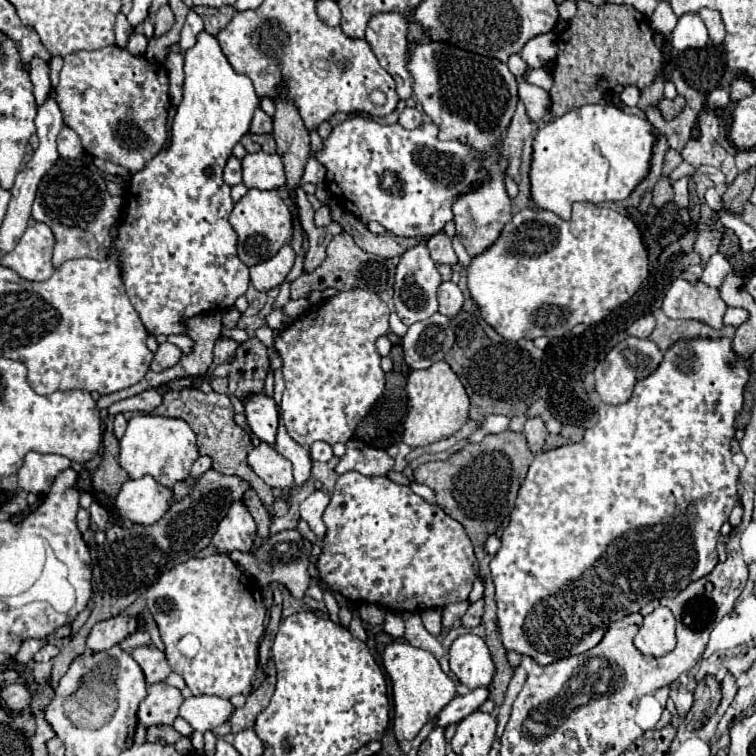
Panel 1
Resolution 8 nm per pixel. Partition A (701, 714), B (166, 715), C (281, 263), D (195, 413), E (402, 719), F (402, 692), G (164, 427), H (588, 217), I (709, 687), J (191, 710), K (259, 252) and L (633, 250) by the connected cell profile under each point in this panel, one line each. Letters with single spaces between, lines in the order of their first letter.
A I
B
C
D
E F
G
H L
J
K

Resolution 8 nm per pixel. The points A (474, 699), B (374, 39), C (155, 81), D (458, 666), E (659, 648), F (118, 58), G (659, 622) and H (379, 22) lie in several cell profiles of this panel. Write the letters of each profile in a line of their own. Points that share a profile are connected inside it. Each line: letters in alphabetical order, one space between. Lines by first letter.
A
B H
C F
D
E G

